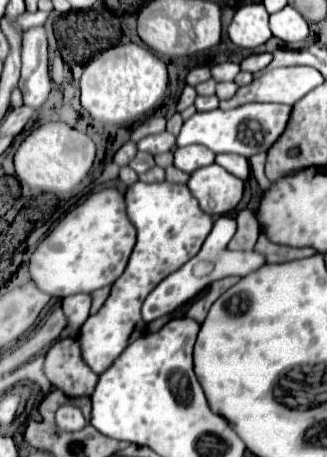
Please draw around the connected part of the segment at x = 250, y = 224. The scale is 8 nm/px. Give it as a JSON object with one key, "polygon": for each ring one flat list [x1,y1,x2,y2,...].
{"polygon":[[243,206,243,208,237,210,235,220,237,220,237,234,233,236,233,240,229,242,229,246,253,244,253,230,259,228,255,212,249,206]]}

